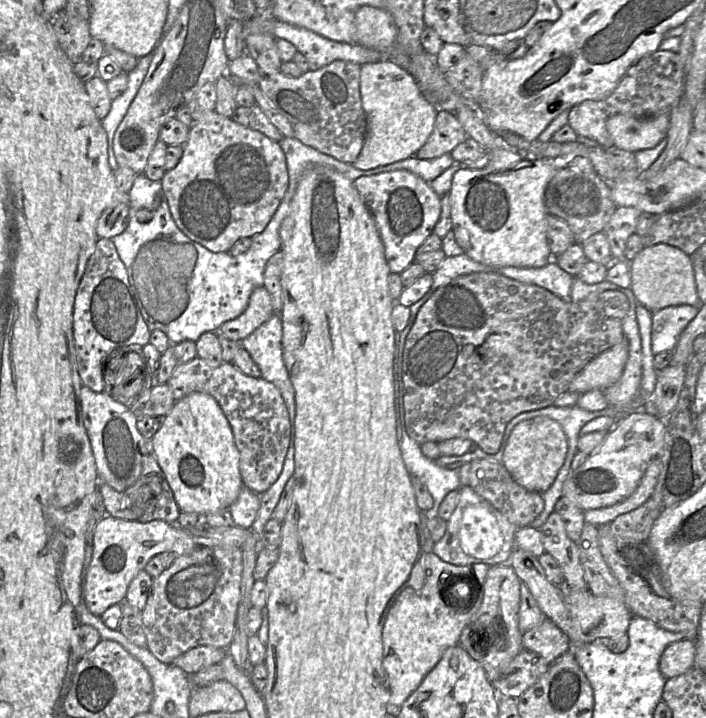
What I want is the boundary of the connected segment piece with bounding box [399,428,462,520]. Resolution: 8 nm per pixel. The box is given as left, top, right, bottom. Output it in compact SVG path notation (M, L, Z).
M402 429L400 436L400 451L411 477L424 484L433 497L434 504L431 509L423 512L427 520L438 517L440 505L446 495L462 487L459 470L449 470L438 466L435 460L423 455L420 444L416 443L408 434L407 429Z

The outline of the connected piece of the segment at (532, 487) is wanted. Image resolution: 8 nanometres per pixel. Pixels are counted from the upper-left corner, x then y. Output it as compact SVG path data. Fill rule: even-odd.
M548 417L518 423L506 443L502 464L511 477L528 491L544 493L556 479L567 454L568 441L561 425Z

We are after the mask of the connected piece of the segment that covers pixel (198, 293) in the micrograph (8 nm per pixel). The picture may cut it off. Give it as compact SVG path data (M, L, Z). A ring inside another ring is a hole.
M283 137L278 143L286 157L289 175L288 188L266 228L252 237L252 244L246 252L237 256L229 252L212 252L188 238L172 218L161 181L150 180L144 174L136 176L128 192L130 206L128 226L111 240L127 269L131 293L148 329L163 331L171 344L179 344L185 340L196 342L207 331L218 333L224 322L237 318L245 311L252 292L264 284L264 270L267 261L282 247L281 224L288 214L298 182L310 167L329 166L352 181L361 176L407 170L431 183L454 163L451 154L426 160L412 156L377 168L359 170L352 164L341 162L301 143L295 137ZM140 208L153 212L153 217L149 222L138 221L136 212Z

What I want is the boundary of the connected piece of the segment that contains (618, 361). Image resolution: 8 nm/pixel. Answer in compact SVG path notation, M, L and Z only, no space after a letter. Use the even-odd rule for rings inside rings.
M624 337L624 341L593 358L572 380L568 391L583 394L611 387L621 378L628 354L629 347Z

